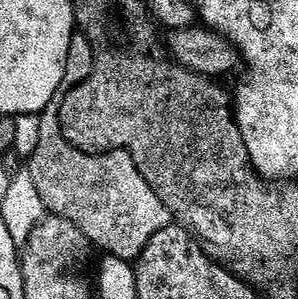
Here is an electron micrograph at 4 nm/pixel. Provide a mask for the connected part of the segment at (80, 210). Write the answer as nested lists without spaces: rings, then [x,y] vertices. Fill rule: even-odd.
[[[50,113],[49,126],[44,124],[41,128],[41,142],[37,142],[37,150],[30,158],[29,171],[44,209],[73,223],[106,255],[138,261],[153,234],[172,225],[171,212],[145,182],[127,151],[84,154],[65,139],[59,113]]]

